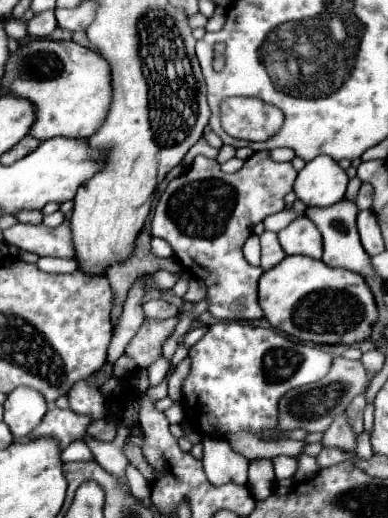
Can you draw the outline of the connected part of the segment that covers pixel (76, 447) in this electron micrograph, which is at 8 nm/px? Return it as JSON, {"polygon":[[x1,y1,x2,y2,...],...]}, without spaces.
{"polygon":[[84,441,70,443,70,447,66,447,64,453,62,453,64,463,66,461,90,461,90,459,94,461,94,455,92,455,92,451,88,449,88,445]]}

